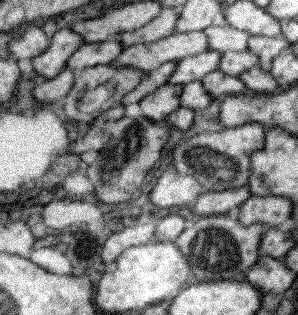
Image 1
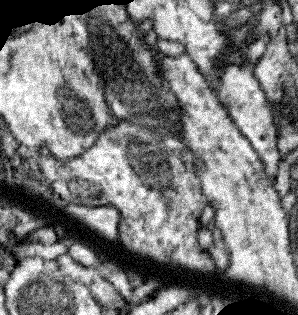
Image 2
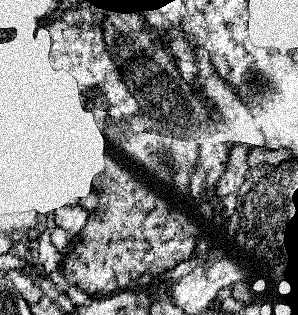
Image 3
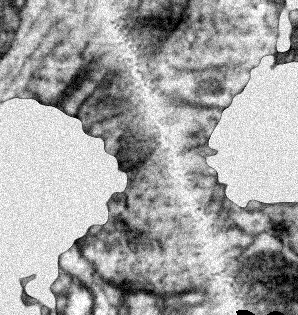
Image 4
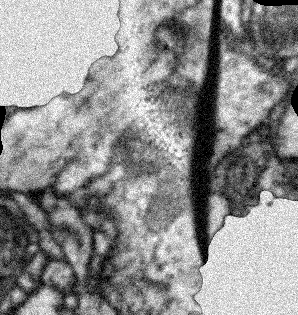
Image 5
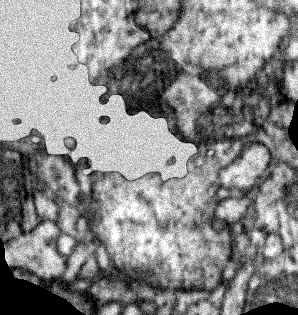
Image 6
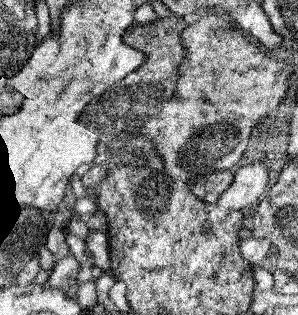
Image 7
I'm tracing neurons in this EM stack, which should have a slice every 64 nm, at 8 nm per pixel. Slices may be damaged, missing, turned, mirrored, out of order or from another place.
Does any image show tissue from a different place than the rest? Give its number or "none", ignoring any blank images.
1

